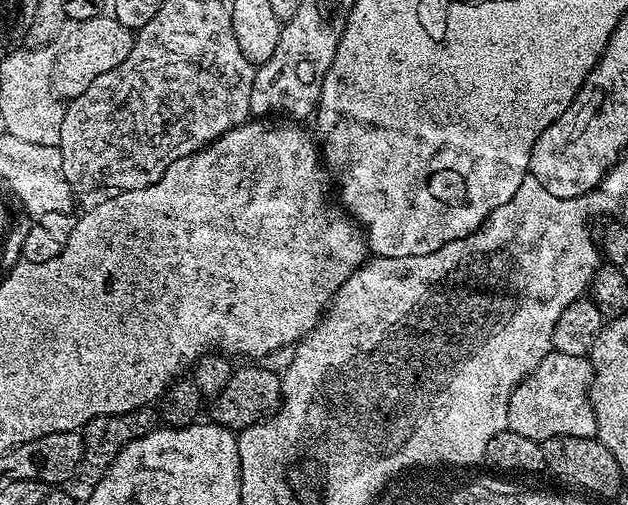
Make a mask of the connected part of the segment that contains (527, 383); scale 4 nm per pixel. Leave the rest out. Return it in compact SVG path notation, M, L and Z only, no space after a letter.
M551 352L540 360L535 370L527 374L512 392L508 400L508 420L506 425L512 432L520 432L520 436L528 436L528 440L544 443L549 437L570 436L593 438L597 435L598 425L594 409L590 403L590 383L594 381L594 369L590 366L589 357L564 356Z

